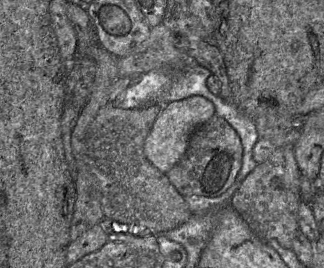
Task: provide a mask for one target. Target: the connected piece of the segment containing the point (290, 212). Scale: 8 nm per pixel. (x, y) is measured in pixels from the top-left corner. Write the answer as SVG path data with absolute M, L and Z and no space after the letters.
M294 145L277 148L245 178L231 199L231 206L259 238L266 242L276 240L282 247L292 249L299 229L300 176Z

